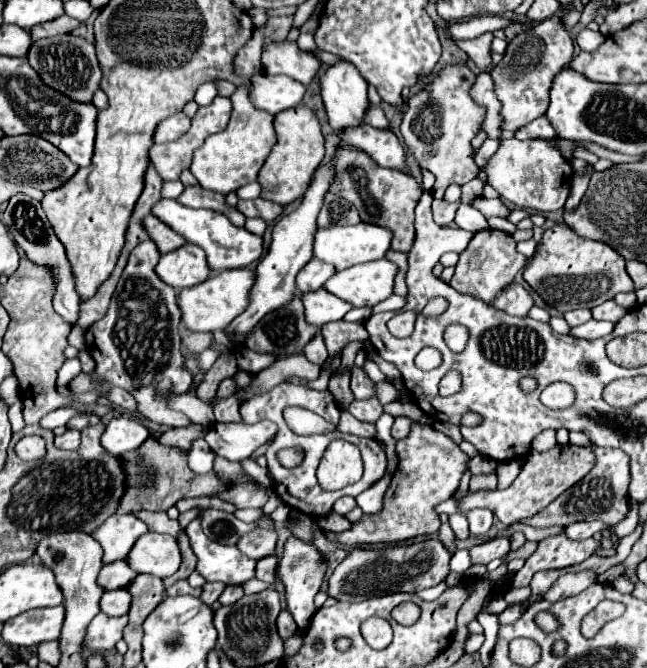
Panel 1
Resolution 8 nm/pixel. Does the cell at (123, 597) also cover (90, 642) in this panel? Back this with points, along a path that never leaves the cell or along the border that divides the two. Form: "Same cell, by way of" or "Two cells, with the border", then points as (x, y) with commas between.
Two cells, with the border (101, 612), (104, 612), (106, 615), (109, 615), (110, 617), (121, 617), (127, 615)

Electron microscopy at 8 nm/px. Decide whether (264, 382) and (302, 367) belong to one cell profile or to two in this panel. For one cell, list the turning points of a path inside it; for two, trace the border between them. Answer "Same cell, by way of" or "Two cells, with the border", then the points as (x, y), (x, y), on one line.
Same cell, by way of (283, 366)

